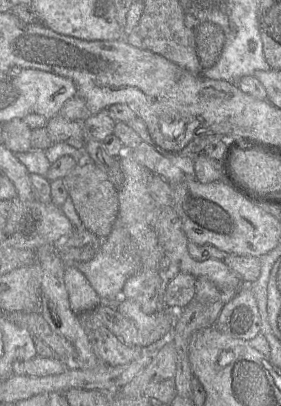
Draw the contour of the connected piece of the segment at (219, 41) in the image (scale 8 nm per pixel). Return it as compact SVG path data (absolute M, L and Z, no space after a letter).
M203 21L195 29L197 53L203 70L213 67L225 45L225 34L218 25Z

